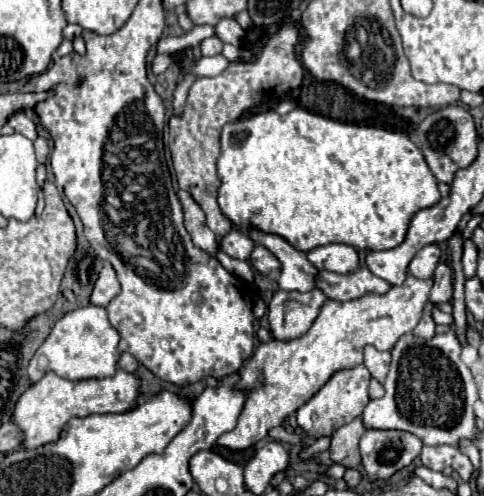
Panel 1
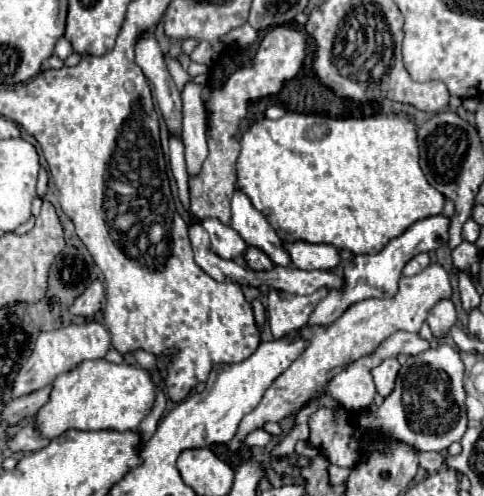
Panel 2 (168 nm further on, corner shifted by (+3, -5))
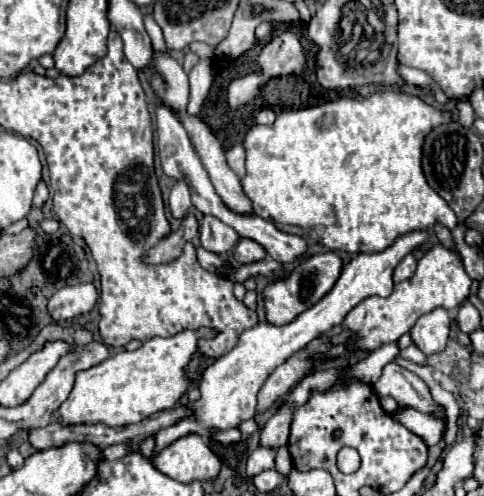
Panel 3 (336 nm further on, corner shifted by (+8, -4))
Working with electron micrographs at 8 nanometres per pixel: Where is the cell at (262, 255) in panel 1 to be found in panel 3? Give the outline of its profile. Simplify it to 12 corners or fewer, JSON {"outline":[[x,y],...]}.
{"outline":[[240,238],[234,246],[238,264],[266,258],[266,250],[254,240]]}

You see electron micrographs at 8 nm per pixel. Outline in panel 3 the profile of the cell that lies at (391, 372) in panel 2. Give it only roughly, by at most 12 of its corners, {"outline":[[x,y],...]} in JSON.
{"outline":[[390,362],[374,384],[378,396],[444,418],[428,386]]}

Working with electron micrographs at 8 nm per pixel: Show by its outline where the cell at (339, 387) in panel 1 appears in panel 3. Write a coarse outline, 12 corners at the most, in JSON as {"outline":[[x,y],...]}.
{"outline":[[256,448],[246,464],[248,476],[274,468],[276,450]]}

